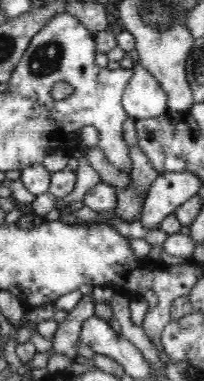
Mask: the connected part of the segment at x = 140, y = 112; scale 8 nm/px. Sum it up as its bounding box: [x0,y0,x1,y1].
[123,63,168,120]

